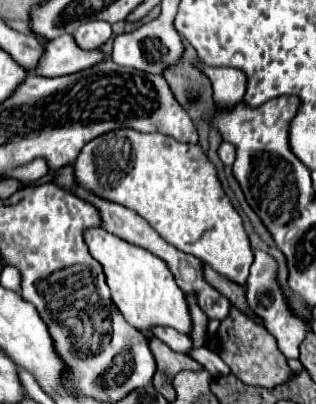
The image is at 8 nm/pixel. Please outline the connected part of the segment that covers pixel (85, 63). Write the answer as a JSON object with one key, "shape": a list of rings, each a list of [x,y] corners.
{"shape":[[[61,35],[43,47],[45,55],[37,65],[37,75],[43,77],[71,75],[105,61],[105,53],[101,49],[81,49],[71,35]]]}

